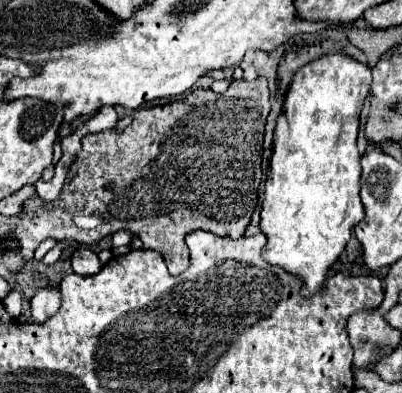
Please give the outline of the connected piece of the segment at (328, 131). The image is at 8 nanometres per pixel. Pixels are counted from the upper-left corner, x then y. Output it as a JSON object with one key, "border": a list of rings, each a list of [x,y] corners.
{"border":[[[330,53],[304,65],[292,79],[284,101],[284,111],[280,113],[274,129],[270,171],[260,213],[260,229],[268,239],[262,257],[268,259],[268,263],[296,275],[302,281],[300,293],[304,297],[310,297],[322,289],[330,267],[344,253],[354,225],[364,219],[364,207],[360,203],[360,153],[356,149],[356,137],[370,79],[372,75],[368,65],[340,53]]]}

